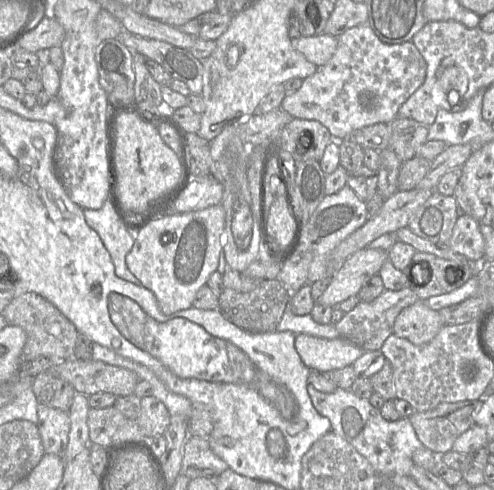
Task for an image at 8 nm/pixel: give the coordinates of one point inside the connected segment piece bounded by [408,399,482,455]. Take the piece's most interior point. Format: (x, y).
(437, 429)

